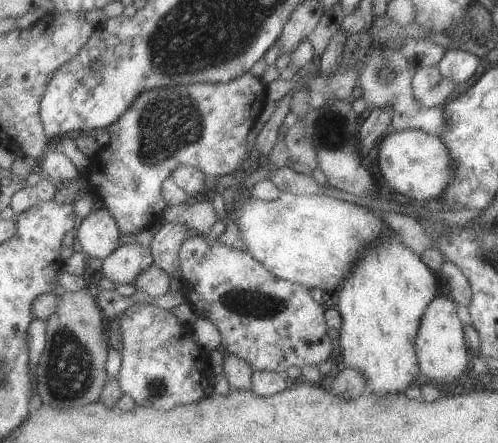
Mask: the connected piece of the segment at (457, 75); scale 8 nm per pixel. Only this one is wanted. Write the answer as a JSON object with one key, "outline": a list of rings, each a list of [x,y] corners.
{"outline":[[[447,49],[436,64],[439,74],[454,85],[469,80],[479,67],[480,58],[460,49]]]}

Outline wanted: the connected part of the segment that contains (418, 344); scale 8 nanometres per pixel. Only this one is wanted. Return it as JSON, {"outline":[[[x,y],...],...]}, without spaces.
{"outline":[[[433,297],[421,317],[414,340],[414,351],[417,357],[420,379],[429,385],[451,384],[459,380],[467,369],[467,350],[462,336],[462,324],[455,311],[456,303],[449,297]]]}

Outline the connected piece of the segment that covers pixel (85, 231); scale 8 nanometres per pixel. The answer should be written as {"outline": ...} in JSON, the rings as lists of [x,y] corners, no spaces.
{"outline":[[[100,207],[84,216],[77,223],[76,247],[88,257],[104,259],[119,246],[118,226],[109,211]]]}

